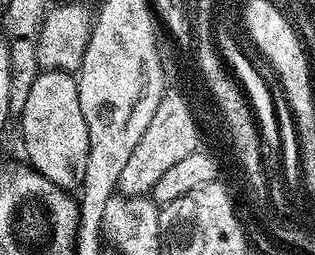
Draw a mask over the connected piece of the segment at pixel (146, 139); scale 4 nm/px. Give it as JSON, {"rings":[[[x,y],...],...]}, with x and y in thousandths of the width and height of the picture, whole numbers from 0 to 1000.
{"rings":[[[521,376],[511,392],[505,431],[492,431],[492,463],[479,463],[479,494],[454,510],[454,541],[416,588],[416,620],[403,620],[403,651],[390,651],[390,682],[378,682],[371,737],[384,769],[457,769],[483,757],[492,714],[556,635],[594,620],[606,604],[613,553],[632,533],[632,471],[613,459],[600,427],[600,392],[587,376]]]}

